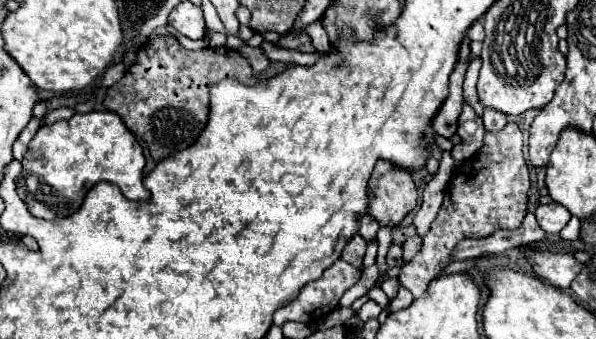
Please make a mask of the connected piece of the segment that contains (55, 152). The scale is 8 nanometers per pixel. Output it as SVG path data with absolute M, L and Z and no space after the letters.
M113 111L75 113L67 121L41 125L29 143L27 157L23 159L23 173L39 177L39 193L31 195L19 179L17 193L35 217L59 219L75 213L87 191L99 183L109 181L121 189L127 199L147 201L151 195L143 187L145 157L139 141L123 125L121 117Z

